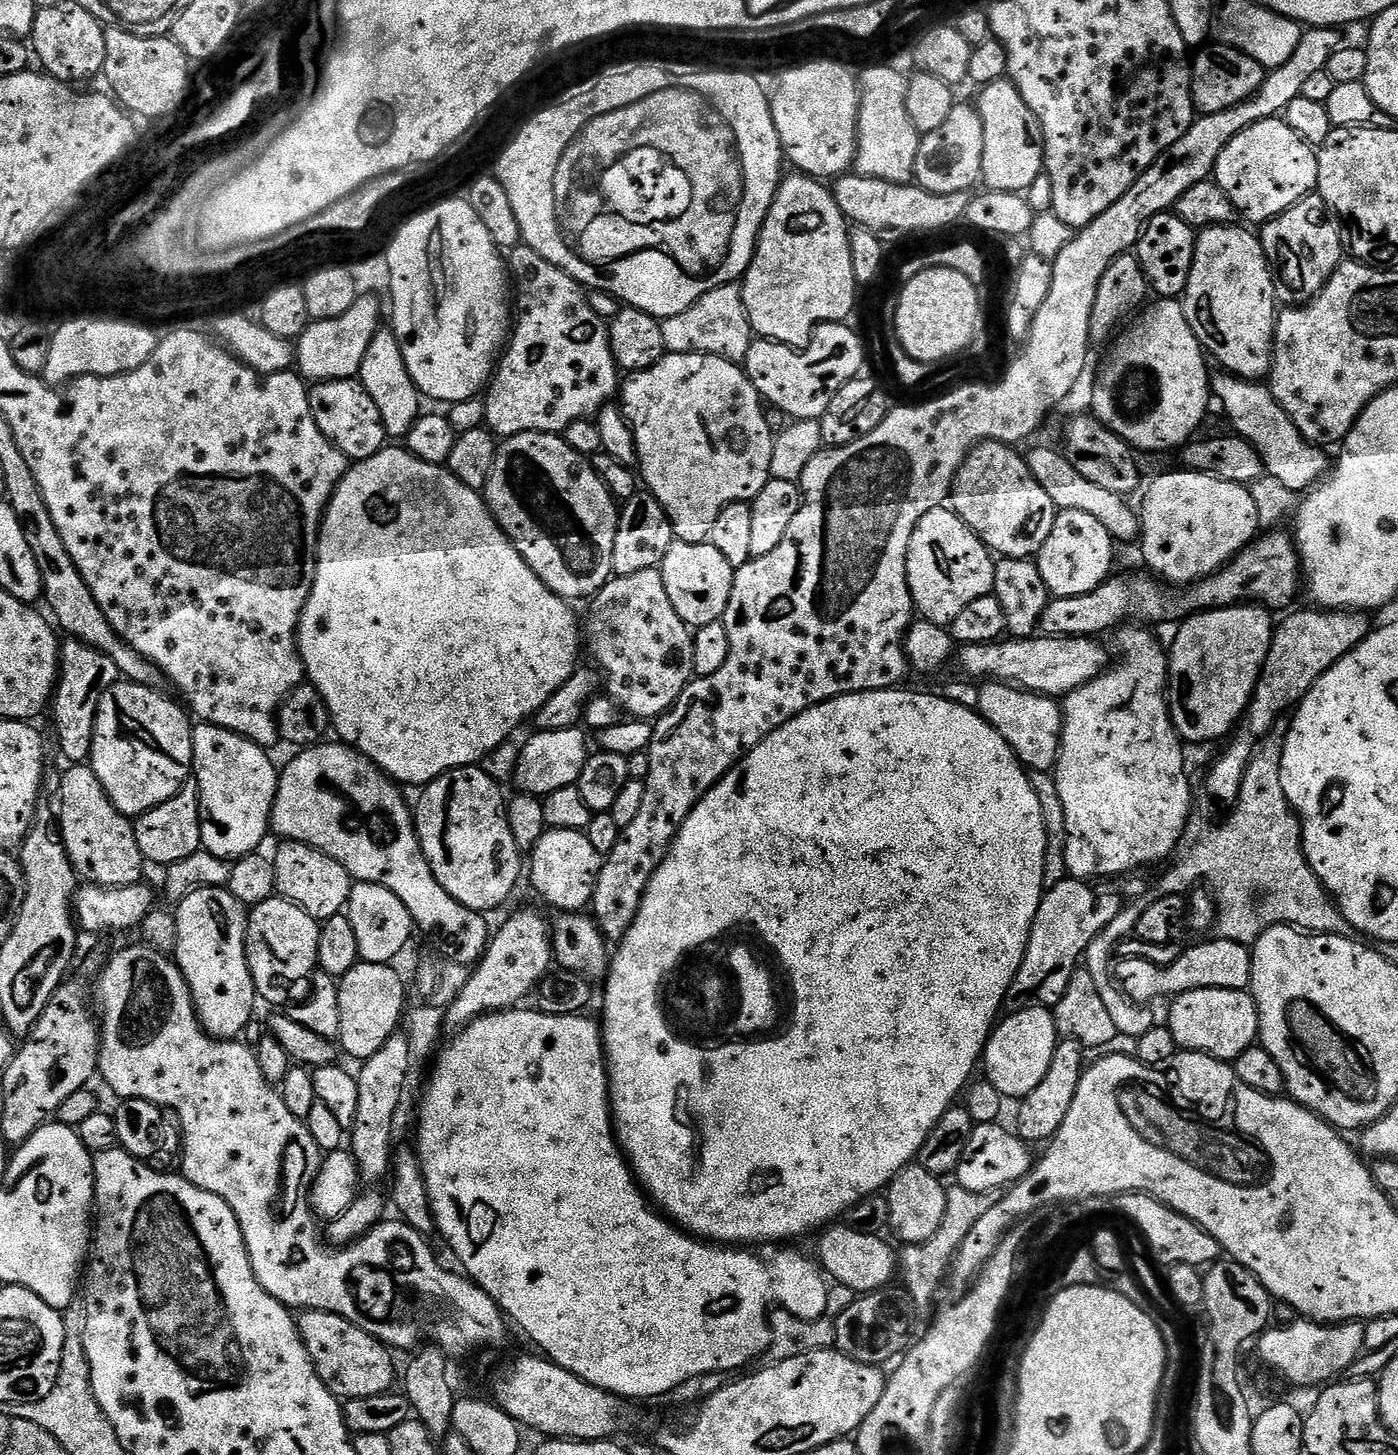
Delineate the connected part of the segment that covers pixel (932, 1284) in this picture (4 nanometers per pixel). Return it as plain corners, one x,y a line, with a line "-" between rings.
959,1186
949,1187
946,1214
942,1214
942,1226
938,1226
938,1231
931,1238
926,1238
926,1242
906,1244
899,1249
898,1280
917,1309
931,1306
932,1299
935,1298
936,1291
940,1288
940,1283
943,1280
945,1283
949,1275
952,1262
960,1252
962,1242
966,1242
966,1234
974,1230
974,1225
985,1216
986,1210
990,1210
990,1206
997,1204
1000,1198
999,1191
975,1192

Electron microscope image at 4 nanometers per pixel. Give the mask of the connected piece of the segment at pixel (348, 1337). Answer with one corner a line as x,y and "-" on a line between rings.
313,1308
301,1311
298,1316
300,1337
316,1367
322,1382
337,1398
353,1400
370,1398
370,1394
393,1391
398,1380
398,1368
392,1361
393,1353
387,1344
362,1330
354,1322
338,1314

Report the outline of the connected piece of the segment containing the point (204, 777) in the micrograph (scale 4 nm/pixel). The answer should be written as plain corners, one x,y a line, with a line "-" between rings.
197,723
192,730
192,770
194,773
194,783
200,792
200,842
203,851
216,855
218,859
227,862
235,862
242,856
248,856
257,851
264,840
264,835
269,835
272,822
272,807
276,801
276,782
278,779
278,768
272,765
272,760
265,749
260,748
254,742
247,740
245,736
239,736
237,732
231,732
225,728
219,728
213,724

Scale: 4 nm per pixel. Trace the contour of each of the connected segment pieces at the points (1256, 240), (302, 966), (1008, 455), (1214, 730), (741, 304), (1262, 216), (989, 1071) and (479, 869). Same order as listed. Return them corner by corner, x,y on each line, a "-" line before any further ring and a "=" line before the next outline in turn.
1225,226
1206,228
1197,235
1194,262
1190,270
1188,288
1182,297
1184,313
1190,322
1190,330
1200,340
1200,346
1209,357
1221,364
1225,373
1241,380
1263,381
1272,371
1272,346
1276,339
1276,281
1272,265
1264,255
1259,235
1247,227
=
273,898
255,905
248,912
246,958
254,978
256,995
268,1004
289,1003
288,991
299,980
307,981
317,967
320,924
306,910
283,898
=
996,440
977,443
952,484
950,507
993,553
1027,560
1035,557
1046,538
1050,538
1058,509
1050,494
1030,474
1027,459
1016,451
1015,447
=
1245,602
1195,613
1177,627
1168,652
1167,693
1172,725
1181,741
1223,741
1241,723
1272,645
1272,616
1269,609
=
733,282
704,292
702,298
686,306
682,314
674,314
663,320
662,336
666,338
668,352
678,354
697,352
743,362
754,339
750,318
746,314
743,287
=
1282,118
1263,120
1238,134
1222,150
1222,154
1216,163
1214,173
1215,183
1226,190
1230,202
1234,202
1237,213
1249,220
1247,223
1252,226
1260,226
1272,220
1275,216
1281,216
1288,208
1294,207
1299,200
1303,200
1316,188
1318,182
1318,162
1316,161
1317,149
1306,143
1300,135
=
1027,1008
1021,1012
1008,1012
988,1037
982,1057
983,1075
1000,1091
1001,1096
1013,1096
1013,1101
1019,1102
1030,1094
1030,1090
1034,1090
1034,1086
1038,1086
1038,1082
1042,1082
1042,1078
1046,1078
1057,1043
1056,1018
1049,1009
=
480,766
455,768
423,785
421,792
424,793
420,801
414,804
414,819
426,862
430,862
430,870
434,870
434,878
438,878
442,890
446,890
446,894
450,894
450,898
462,906
481,914
489,914
511,898
520,880
522,850
514,842
514,834
510,830
506,795
496,785
495,778
482,769

